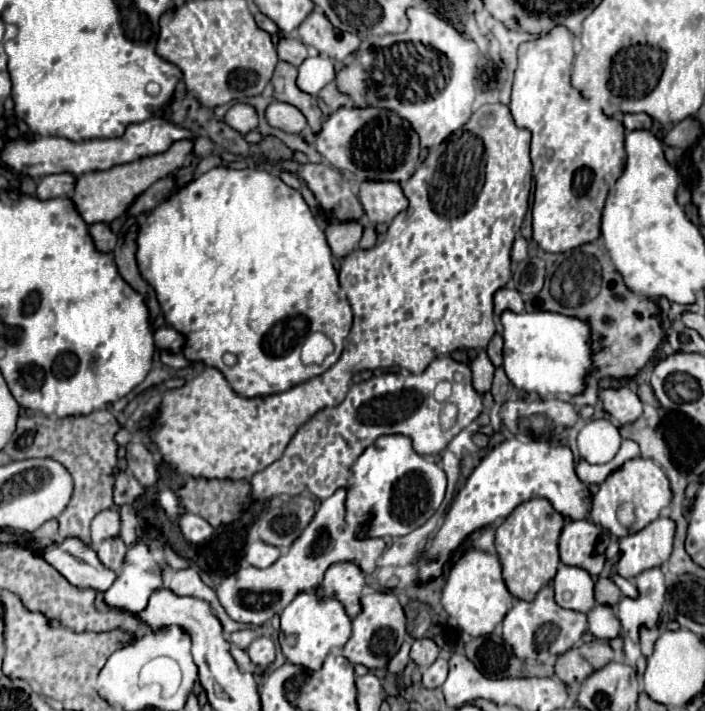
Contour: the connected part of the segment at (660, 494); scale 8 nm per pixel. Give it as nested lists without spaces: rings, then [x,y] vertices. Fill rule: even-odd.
[[[635,457],[631,461],[627,461],[619,471],[611,473],[605,483],[601,483],[599,493],[593,497],[593,507],[591,507],[591,521],[597,523],[599,527],[603,527],[605,531],[609,531],[615,537],[625,537],[631,531],[639,531],[645,525],[649,525],[651,521],[655,521],[661,515],[661,509],[665,509],[671,503],[671,487],[669,487],[669,479],[663,473],[663,469],[651,461],[651,459],[643,459],[643,457]],[[623,503],[631,503],[633,505],[633,513],[635,513],[635,521],[629,527],[623,527],[617,519],[617,511]]]

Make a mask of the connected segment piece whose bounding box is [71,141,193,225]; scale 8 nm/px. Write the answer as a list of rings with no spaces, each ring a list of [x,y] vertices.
[[[177,141],[163,155],[143,157],[143,159],[137,159],[133,163],[111,167],[109,171],[85,173],[85,175],[81,175],[77,179],[75,193],[73,193],[71,199],[75,201],[75,205],[77,205],[77,209],[83,215],[83,219],[85,219],[87,225],[93,225],[93,223],[113,223],[115,219],[119,219],[121,215],[125,215],[127,209],[131,207],[131,203],[143,191],[147,191],[157,179],[175,173],[183,165],[183,161],[191,153],[191,149],[193,149],[193,141]]]

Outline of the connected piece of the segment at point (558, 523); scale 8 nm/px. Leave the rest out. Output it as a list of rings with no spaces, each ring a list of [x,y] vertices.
[[[547,499],[525,501],[505,521],[499,523],[495,533],[495,547],[503,567],[503,579],[511,595],[523,601],[533,601],[537,591],[543,585],[551,583],[559,567],[557,541],[563,525],[565,525],[565,517],[553,511]]]

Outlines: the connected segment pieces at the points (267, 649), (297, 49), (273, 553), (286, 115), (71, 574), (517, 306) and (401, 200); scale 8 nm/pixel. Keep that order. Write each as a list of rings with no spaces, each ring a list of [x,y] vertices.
[[[259,637],[247,647],[247,653],[255,665],[267,667],[275,659],[275,645],[269,637]]]
[[[285,35],[277,45],[277,55],[281,61],[287,61],[287,63],[299,67],[307,59],[307,47],[299,39]]]
[[[255,541],[249,549],[247,549],[247,561],[253,565],[253,567],[269,567],[277,561],[279,557],[279,549],[277,547],[269,547],[267,543],[263,541]]]
[[[271,101],[265,109],[265,119],[271,127],[277,127],[285,133],[301,133],[307,129],[307,119],[301,111],[289,103]]]
[[[65,539],[63,543],[49,543],[43,547],[45,559],[77,587],[93,587],[105,591],[113,583],[113,571],[107,569],[95,555],[95,551],[81,539]]]
[[[503,287],[497,291],[497,295],[495,295],[495,317],[499,317],[507,309],[511,309],[515,313],[523,311],[523,299],[521,299],[517,289]]]
[[[361,183],[359,201],[375,225],[391,223],[409,205],[399,183]]]

